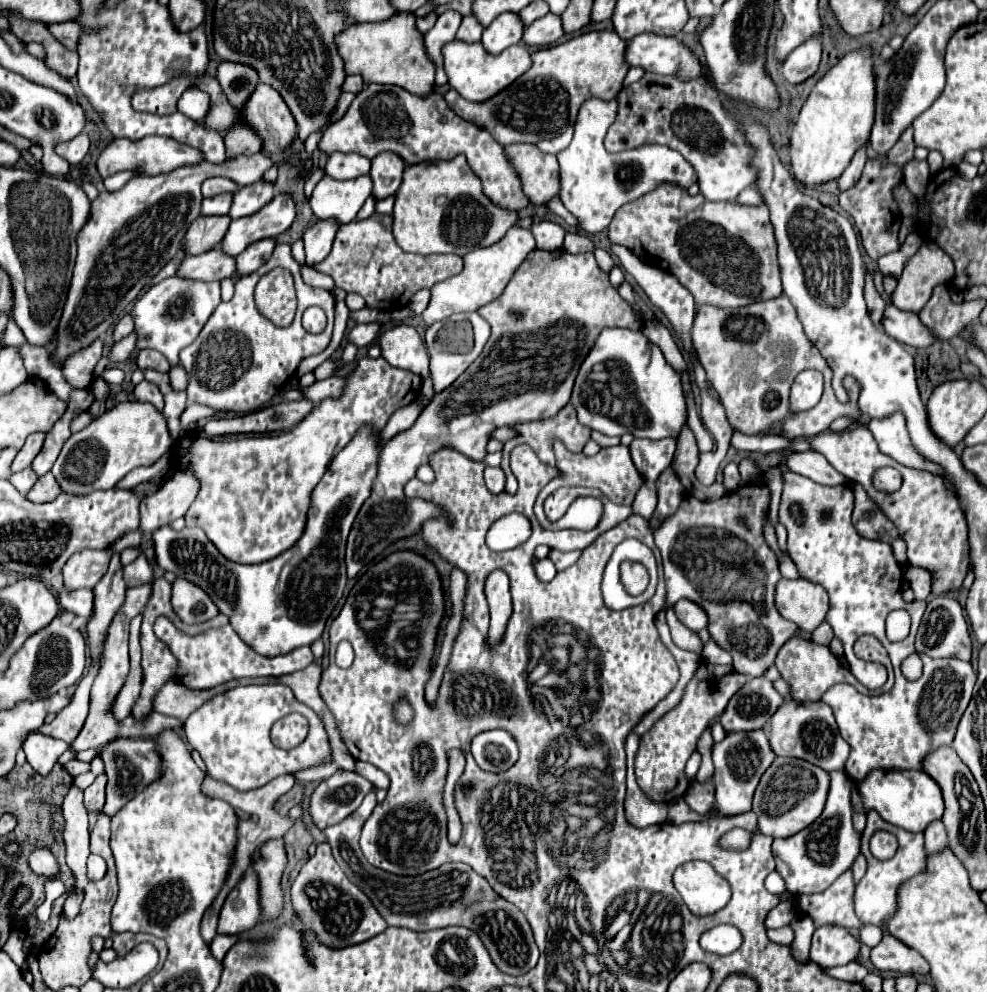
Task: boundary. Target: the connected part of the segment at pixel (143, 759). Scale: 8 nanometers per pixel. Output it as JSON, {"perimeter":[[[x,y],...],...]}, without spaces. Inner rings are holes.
{"perimeter":[[[113,739],[101,749],[101,759],[105,763],[107,775],[105,813],[109,813],[109,817],[113,817],[129,799],[133,799],[145,785],[153,783],[153,779],[157,779],[161,773],[161,759],[157,757],[157,749],[151,739]]]}

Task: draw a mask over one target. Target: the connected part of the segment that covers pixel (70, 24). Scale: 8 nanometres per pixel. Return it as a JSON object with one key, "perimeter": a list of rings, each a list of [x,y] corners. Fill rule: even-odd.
{"perimeter":[[[67,21],[67,23],[55,23],[55,25],[49,25],[49,33],[57,39],[57,41],[61,41],[61,43],[65,43],[71,51],[77,51],[77,39],[79,39],[79,31],[83,33],[83,27],[79,25],[79,23],[75,23],[75,21]]]}

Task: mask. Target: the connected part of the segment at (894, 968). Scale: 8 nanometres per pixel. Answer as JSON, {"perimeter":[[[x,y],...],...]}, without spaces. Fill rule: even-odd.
{"perimeter":[[[885,933],[883,945],[871,951],[871,961],[879,971],[893,975],[927,975],[929,963],[915,951]]]}

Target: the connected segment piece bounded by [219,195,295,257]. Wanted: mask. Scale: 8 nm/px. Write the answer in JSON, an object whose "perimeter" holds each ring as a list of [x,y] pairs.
{"perimeter":[[[277,195],[269,205],[265,205],[265,209],[261,209],[261,213],[231,221],[229,231],[219,243],[219,249],[229,257],[237,257],[251,243],[281,235],[285,229],[289,229],[293,217],[295,217],[293,199],[289,195]]]}

